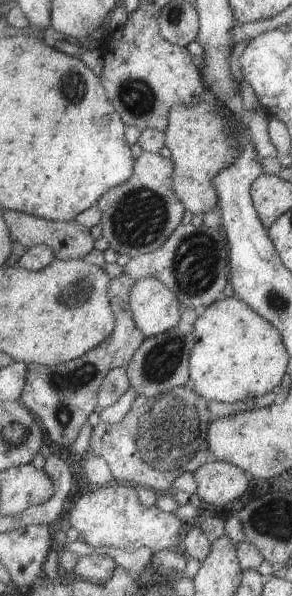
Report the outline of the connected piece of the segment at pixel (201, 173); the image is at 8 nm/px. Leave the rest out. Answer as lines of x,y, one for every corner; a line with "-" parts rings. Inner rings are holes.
203,97
195,105
174,103
167,110
163,146
168,148
173,164
171,187
186,212
206,214
217,205
211,178
237,155
237,145
225,133
227,117
217,109
213,98

